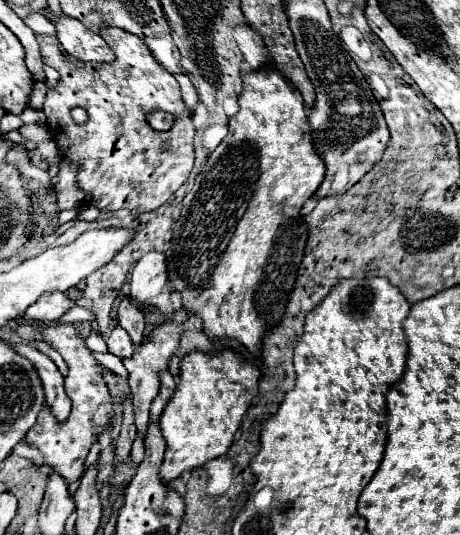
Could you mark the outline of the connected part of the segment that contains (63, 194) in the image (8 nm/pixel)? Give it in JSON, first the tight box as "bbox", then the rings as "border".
{"bbox":[55,161,85,211],"border":[[[63,161],[59,165],[59,181],[55,185],[57,191],[57,211],[65,211],[65,209],[77,209],[85,197],[85,193],[79,189],[77,181],[75,181],[75,171],[77,165]]]}

